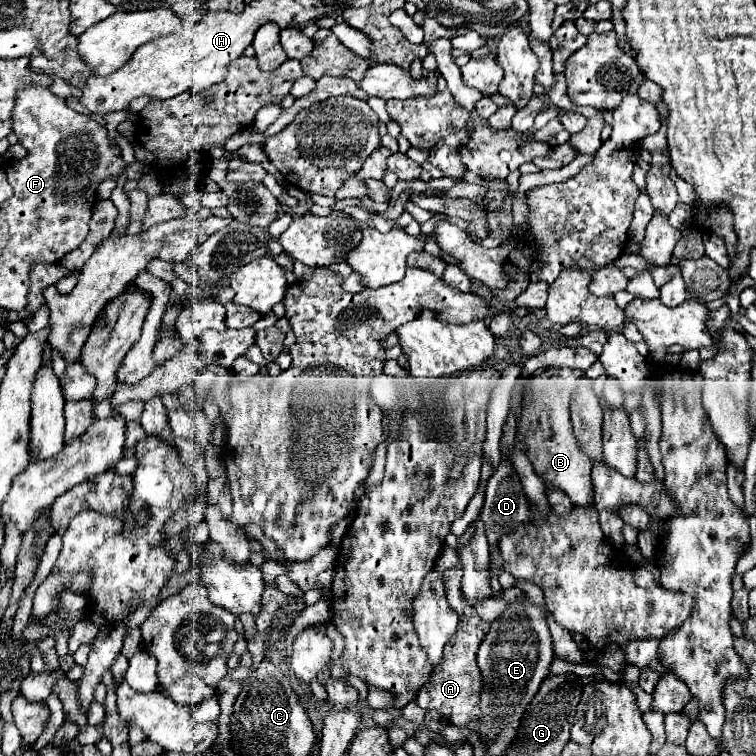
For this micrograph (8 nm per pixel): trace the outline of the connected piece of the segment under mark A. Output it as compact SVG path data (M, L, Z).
M456 567L443 573L446 598L448 598L448 604L460 614L460 626L458 626L456 634L450 638L450 644L446 646L446 660L442 660L442 664L438 664L438 668L434 668L432 678L420 688L420 692L416 696L418 706L422 706L424 710L432 710L432 708L438 710L450 724L460 726L460 728L466 726L468 722L478 720L478 694L482 690L482 676L476 666L476 652L478 652L478 644L482 642L486 628L490 628L490 624L486 620L482 620L466 604L466 600L462 600L462 576L462 569Z

